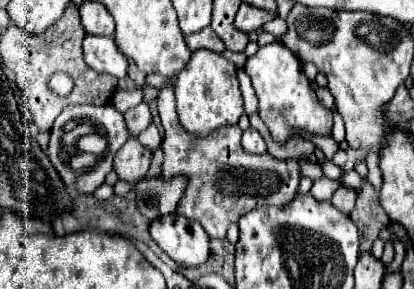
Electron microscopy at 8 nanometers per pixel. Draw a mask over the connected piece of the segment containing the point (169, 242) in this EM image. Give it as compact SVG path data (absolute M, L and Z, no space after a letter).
M179 213L153 219L149 231L153 241L179 265L199 267L211 255L205 229Z

